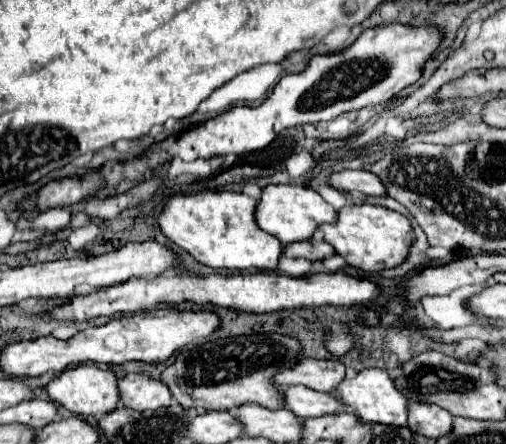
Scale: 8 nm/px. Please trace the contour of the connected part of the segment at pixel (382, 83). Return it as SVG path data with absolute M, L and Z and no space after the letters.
M387 23L365 29L351 47L331 55L313 55L309 65L301 73L281 77L273 93L261 105L233 107L227 113L209 119L205 125L197 125L179 137L169 137L161 143L155 143L139 159L127 163L107 163L99 171L87 173L85 179L51 181L39 191L39 197L35 201L23 201L21 209L49 209L73 205L89 195L95 195L95 191L103 187L113 187L125 179L137 181L137 177L141 177L145 169L153 171L165 161L171 161L175 155L179 155L183 161L193 161L199 157L209 159L213 155L227 153L243 155L265 149L275 139L275 135L287 127L329 121L347 111L387 103L401 89L419 81L427 59L433 57L443 35L445 33L441 27L431 31L427 27L411 27L401 23Z

